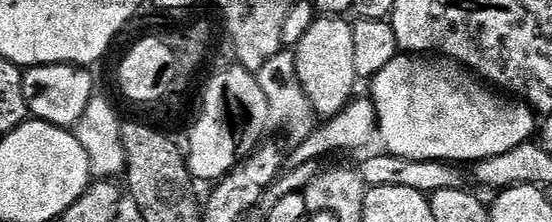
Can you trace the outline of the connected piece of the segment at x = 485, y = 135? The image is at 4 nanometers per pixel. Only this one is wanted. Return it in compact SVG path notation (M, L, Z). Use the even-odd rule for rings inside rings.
M400 53L392 61L388 61L388 65L380 69L380 73L374 75L372 102L377 115L377 134L380 137L382 135L382 143L386 146L383 148L389 154L416 161L445 161L451 165L459 165L458 163L473 165L482 159L508 153L508 149L516 149L522 143L531 142L535 138L536 115L529 107L515 105L499 97L481 82L461 83L460 80L453 79L441 65L443 66L441 62L430 57L415 57L409 53Z

